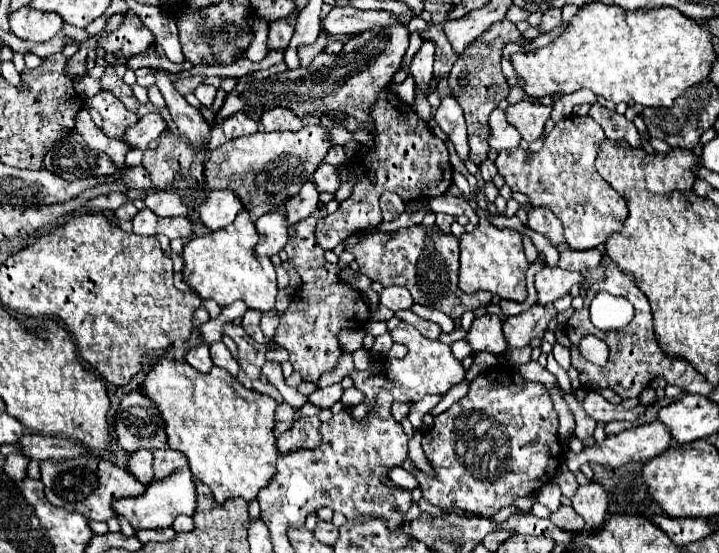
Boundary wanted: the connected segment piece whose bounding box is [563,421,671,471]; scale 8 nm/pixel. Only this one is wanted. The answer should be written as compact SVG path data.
M653 421L649 425L641 425L637 429L629 429L629 431L619 433L619 435L607 435L603 441L597 441L593 447L583 449L581 453L574 453L568 449L564 452L563 460L571 471L579 471L585 463L599 463L605 467L621 467L621 465L631 463L631 461L643 463L645 459L653 459L655 455L669 449L669 445L671 445L671 437L669 437L669 433L665 433L665 425L661 425L659 421Z

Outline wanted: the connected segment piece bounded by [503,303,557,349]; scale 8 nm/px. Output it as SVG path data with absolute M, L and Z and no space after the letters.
M535 303L525 313L507 317L503 323L503 335L505 335L509 349L515 349L515 347L519 349L519 347L529 345L531 339L541 339L543 331L547 329L549 319L555 315L557 315L557 311L555 311L553 303L549 303L549 305Z

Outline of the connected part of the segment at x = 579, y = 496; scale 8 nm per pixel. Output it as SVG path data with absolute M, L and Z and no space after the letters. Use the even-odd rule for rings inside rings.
M589 483L579 487L573 501L573 509L585 519L589 529L597 529L605 523L607 517L607 495L599 483Z

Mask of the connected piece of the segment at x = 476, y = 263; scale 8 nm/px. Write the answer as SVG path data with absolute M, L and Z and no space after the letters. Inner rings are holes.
M477 209L479 225L471 233L463 233L461 241L461 269L459 269L459 289L465 293L489 291L499 295L501 299L511 299L523 303L527 299L525 273L529 269L529 261L525 259L521 233L515 229L497 229L489 223L487 211Z

